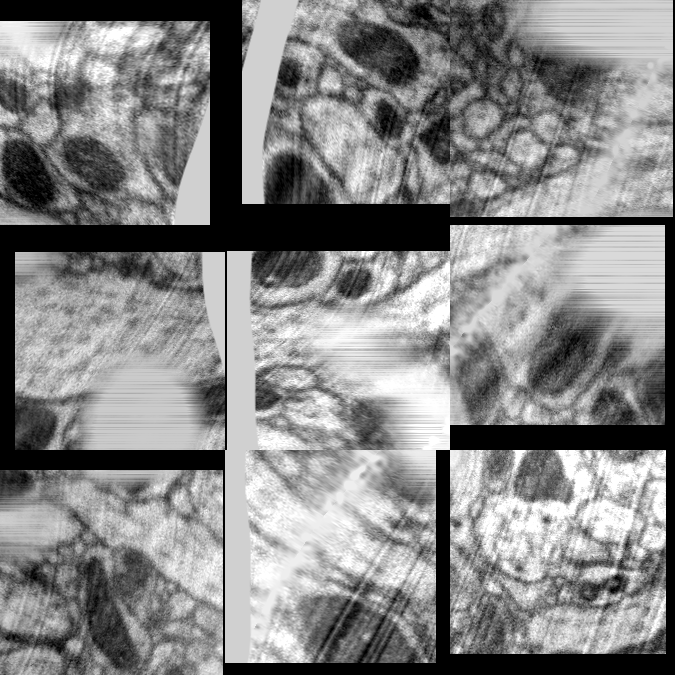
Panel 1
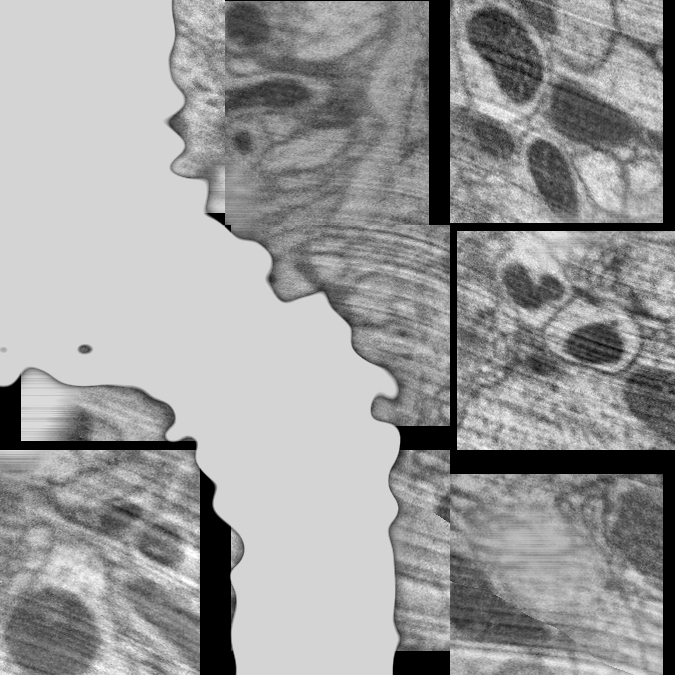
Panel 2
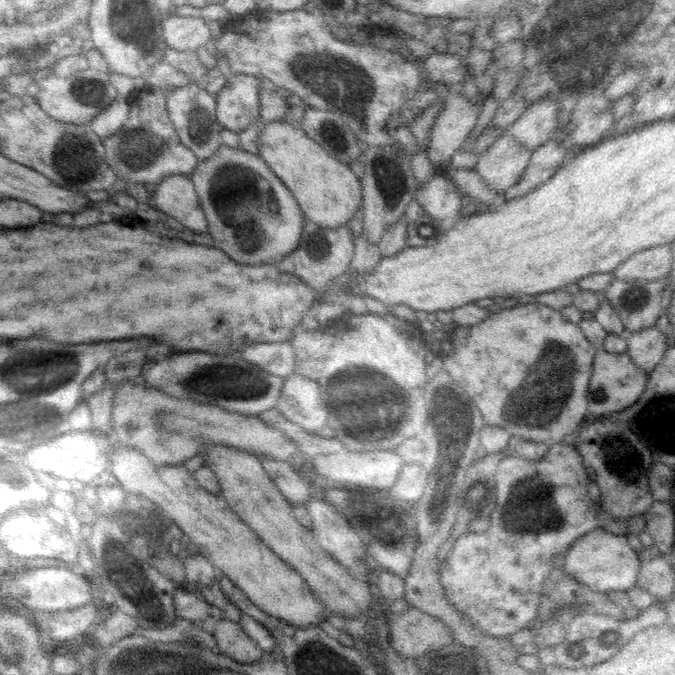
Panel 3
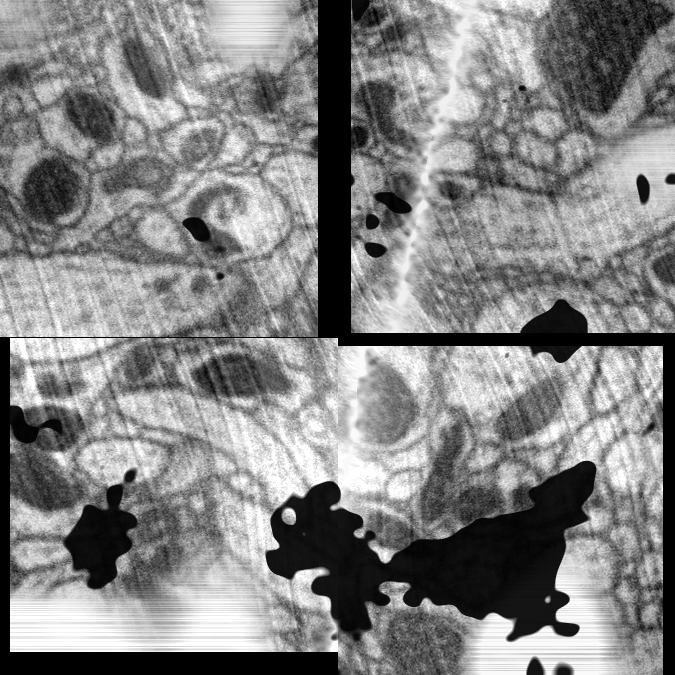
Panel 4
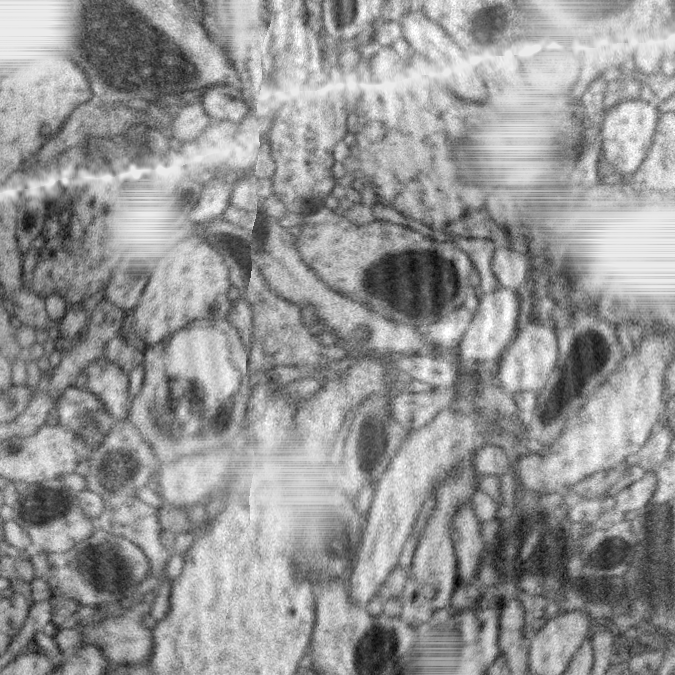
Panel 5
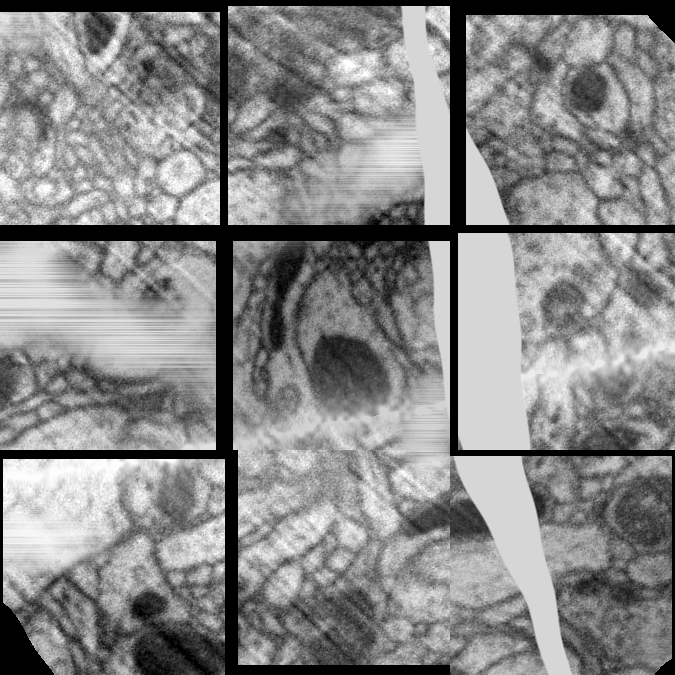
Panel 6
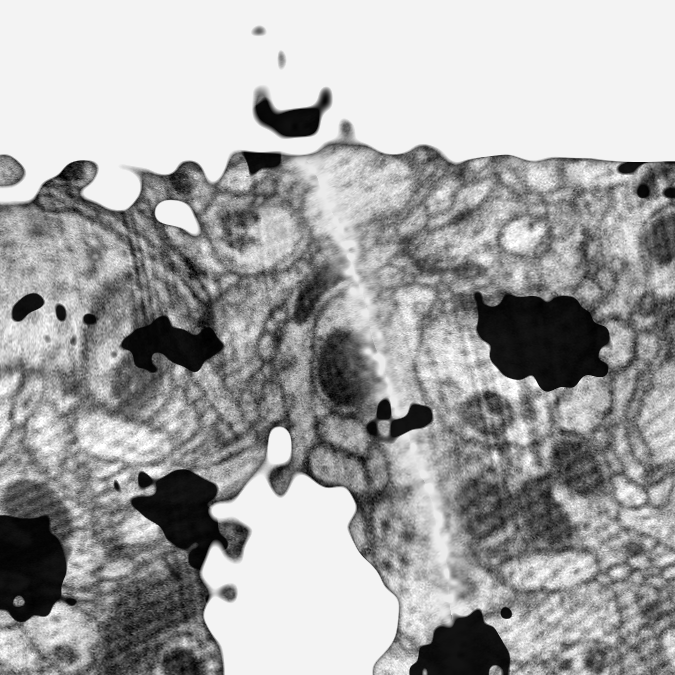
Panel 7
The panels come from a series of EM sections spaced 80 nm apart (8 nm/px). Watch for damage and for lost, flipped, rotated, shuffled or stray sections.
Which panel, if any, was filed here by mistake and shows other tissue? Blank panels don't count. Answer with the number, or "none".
2

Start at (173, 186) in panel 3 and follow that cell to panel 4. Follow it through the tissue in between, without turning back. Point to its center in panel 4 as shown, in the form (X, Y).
(155, 230)

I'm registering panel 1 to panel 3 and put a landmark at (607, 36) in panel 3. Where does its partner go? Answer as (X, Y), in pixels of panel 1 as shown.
(592, 78)

